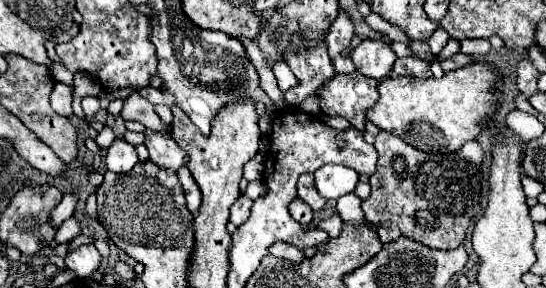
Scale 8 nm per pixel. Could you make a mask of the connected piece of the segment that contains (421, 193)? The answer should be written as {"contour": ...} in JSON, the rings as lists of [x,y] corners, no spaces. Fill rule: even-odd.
{"contour":[[[382,130],[376,136],[374,148],[380,160],[378,170],[370,178],[372,194],[360,204],[364,218],[374,226],[394,222],[406,238],[438,250],[456,248],[464,242],[470,222],[480,214],[482,146],[472,140],[452,154],[426,154]],[[384,176],[390,176],[392,184],[384,182]]]}

